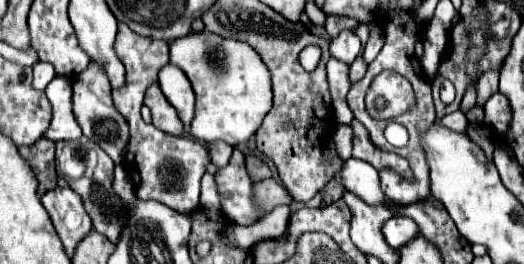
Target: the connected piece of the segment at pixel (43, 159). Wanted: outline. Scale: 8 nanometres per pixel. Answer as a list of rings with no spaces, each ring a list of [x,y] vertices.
[[[40,138],[30,146],[20,146],[18,152],[28,158],[30,166],[34,168],[34,174],[38,178],[38,194],[42,196],[44,192],[56,188],[56,168],[54,168],[54,142],[48,138]]]

